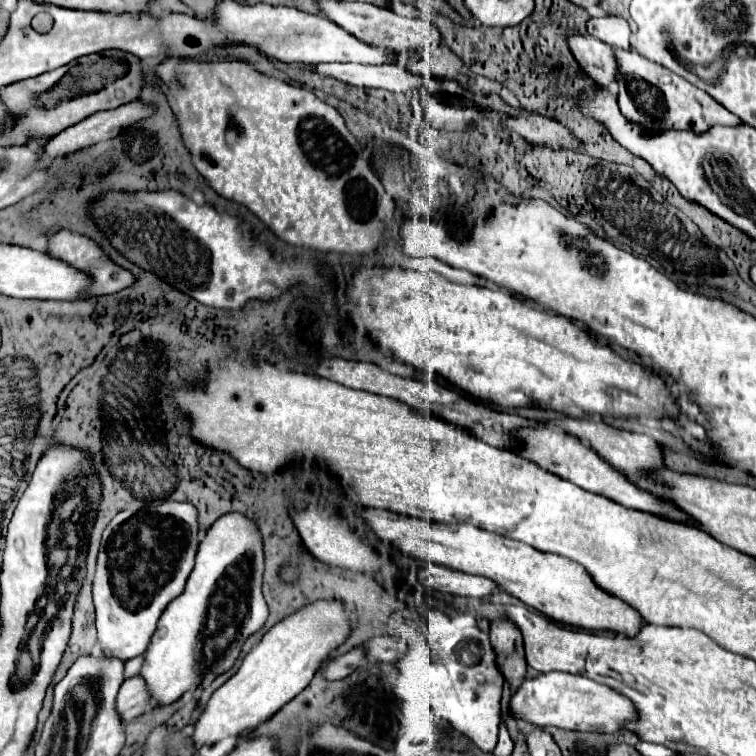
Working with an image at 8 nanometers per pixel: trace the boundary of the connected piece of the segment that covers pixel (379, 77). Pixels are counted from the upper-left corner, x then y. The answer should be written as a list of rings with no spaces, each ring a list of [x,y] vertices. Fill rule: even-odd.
[[[317,64],[315,70],[323,76],[333,76],[351,86],[365,86],[365,88],[385,88],[391,92],[415,92],[423,80],[413,76],[411,72],[381,64],[381,66],[363,66],[363,64]]]

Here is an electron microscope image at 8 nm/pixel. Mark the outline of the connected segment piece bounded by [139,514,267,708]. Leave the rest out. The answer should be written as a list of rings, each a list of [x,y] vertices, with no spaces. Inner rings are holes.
[[[225,514],[217,524],[207,532],[199,544],[193,572],[187,580],[187,588],[181,598],[173,600],[163,612],[157,632],[153,634],[149,648],[145,650],[145,662],[139,676],[145,680],[147,694],[151,698],[151,708],[169,706],[179,700],[185,692],[193,690],[207,674],[221,676],[229,672],[243,648],[243,642],[259,632],[267,620],[267,604],[261,594],[261,576],[263,576],[263,544],[257,536],[257,526],[241,514]]]

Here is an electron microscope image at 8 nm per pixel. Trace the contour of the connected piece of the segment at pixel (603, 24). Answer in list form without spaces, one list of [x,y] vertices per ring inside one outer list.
[[[621,16],[591,18],[591,20],[587,20],[587,32],[613,48],[631,50],[631,46],[629,46],[631,30],[629,30],[629,24]]]

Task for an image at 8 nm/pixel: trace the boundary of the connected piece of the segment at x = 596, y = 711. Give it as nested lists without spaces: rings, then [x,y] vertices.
[[[547,672],[521,682],[521,686],[513,690],[509,700],[509,714],[515,720],[523,720],[539,728],[555,726],[577,732],[611,734],[621,728],[623,720],[629,720],[629,716],[633,716],[633,706],[629,704],[629,700],[625,700],[625,696],[585,676],[567,672]]]

